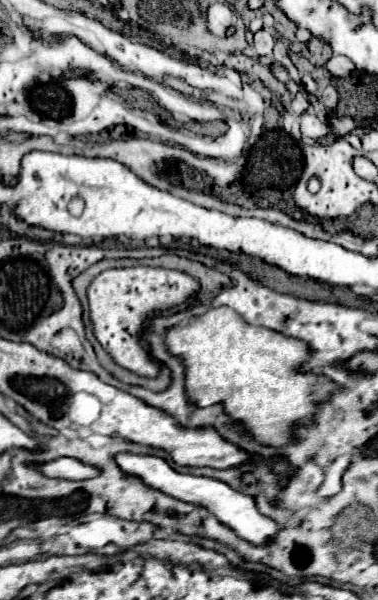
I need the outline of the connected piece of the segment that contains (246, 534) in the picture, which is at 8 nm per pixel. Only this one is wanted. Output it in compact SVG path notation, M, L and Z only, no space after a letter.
M117 453L117 455L113 455L113 461L119 465L119 469L125 475L133 475L135 479L141 479L151 489L157 489L157 491L161 491L169 497L175 497L179 501L185 501L185 503L205 507L213 517L217 517L217 521L221 525L229 527L231 531L235 531L237 537L249 541L251 545L257 545L257 547L259 545L269 545L277 537L277 531L279 531L277 523L269 517L263 517L257 511L255 501L249 495L243 495L243 493L231 489L223 481L177 473L161 457L143 457L143 455L133 455L133 453Z

